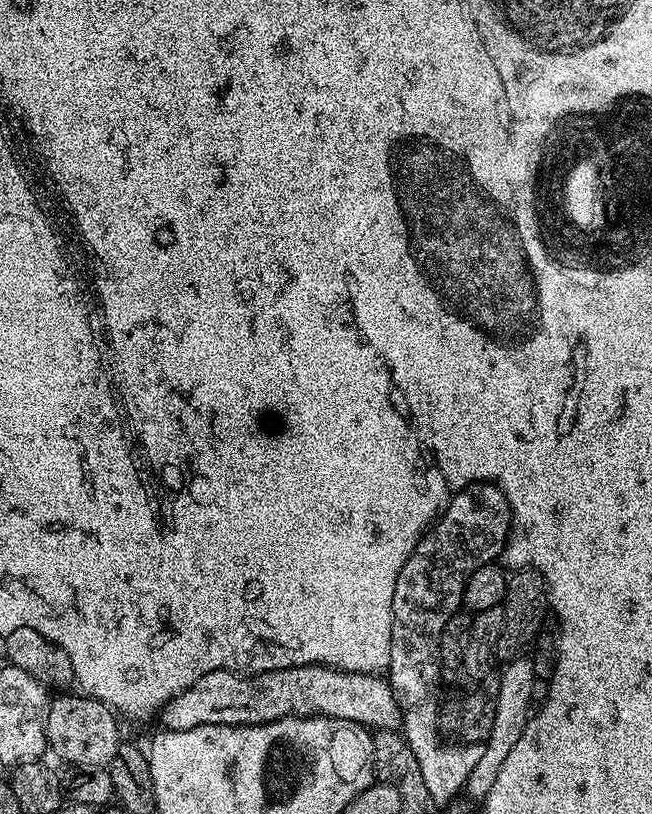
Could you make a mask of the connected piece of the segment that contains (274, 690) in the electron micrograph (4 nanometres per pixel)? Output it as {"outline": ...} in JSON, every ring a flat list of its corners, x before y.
{"outline":[[307,664,297,668,283,668,282,670,270,670,269,672,257,672,255,674,241,674,239,672,227,672,226,670,214,670,210,674,202,674,194,686,190,686,182,694,178,694,162,710,164,716,163,727,170,732,178,730,190,730,194,726,203,724,268,724,271,720,280,720,283,716,334,716,339,720,353,720,356,724,363,724,369,730,376,728,396,728,399,729,402,724,402,709,392,693,392,685,383,675,370,672,343,672,340,668,329,668,327,664]]}

